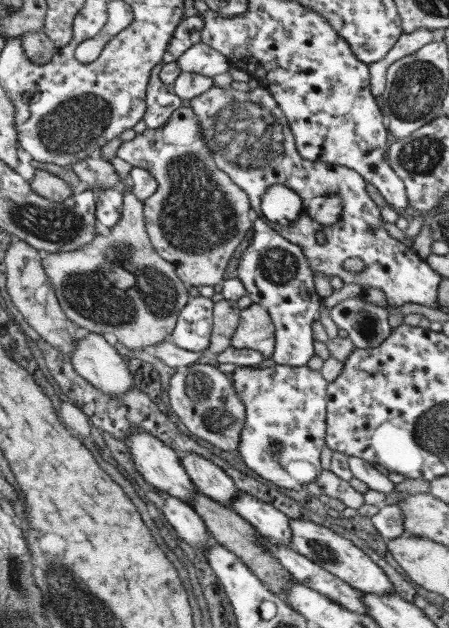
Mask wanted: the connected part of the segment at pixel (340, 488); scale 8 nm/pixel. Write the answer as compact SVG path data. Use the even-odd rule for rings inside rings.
M322 470L313 482L304 485L303 490L308 491L310 496L336 498L352 509L360 509L365 504L363 494L354 490L349 481L340 479L332 470Z

